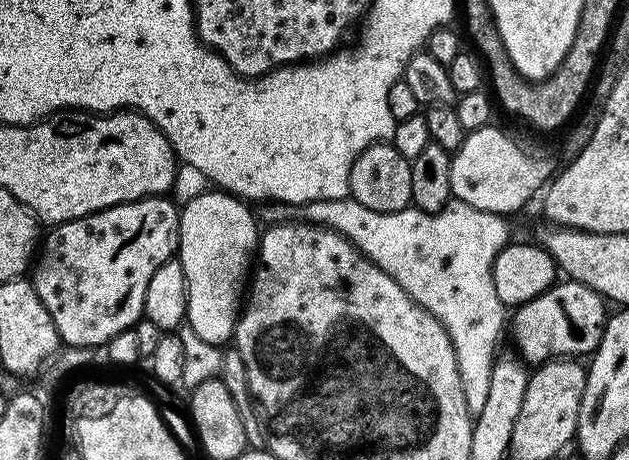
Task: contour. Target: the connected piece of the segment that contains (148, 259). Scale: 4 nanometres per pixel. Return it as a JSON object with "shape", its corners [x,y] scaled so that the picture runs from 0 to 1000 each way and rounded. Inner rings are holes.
{"shape":[[[269,426],[223,430],[213,439],[197,439],[188,448],[178,448],[111,483],[89,485],[79,500],[84,502],[73,517],[70,511],[68,541],[57,554],[49,580],[49,611],[56,635],[62,635],[62,652],[68,652],[68,670],[75,670],[75,678],[81,678],[81,696],[87,696],[87,713],[103,752],[164,752],[183,730],[189,730],[189,722],[210,717],[219,700],[226,698],[231,678],[234,617],[240,617],[240,600],[246,600],[246,591],[259,574],[277,567],[288,533],[288,459],[283,441]]]}

